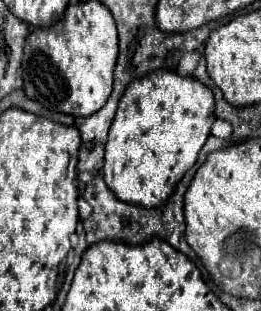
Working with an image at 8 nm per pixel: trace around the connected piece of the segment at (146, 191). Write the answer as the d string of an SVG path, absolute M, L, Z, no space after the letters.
M158 69L134 79L118 103L108 133L102 169L106 185L126 203L158 207L196 163L214 119L214 95L194 77L182 77L176 71Z

